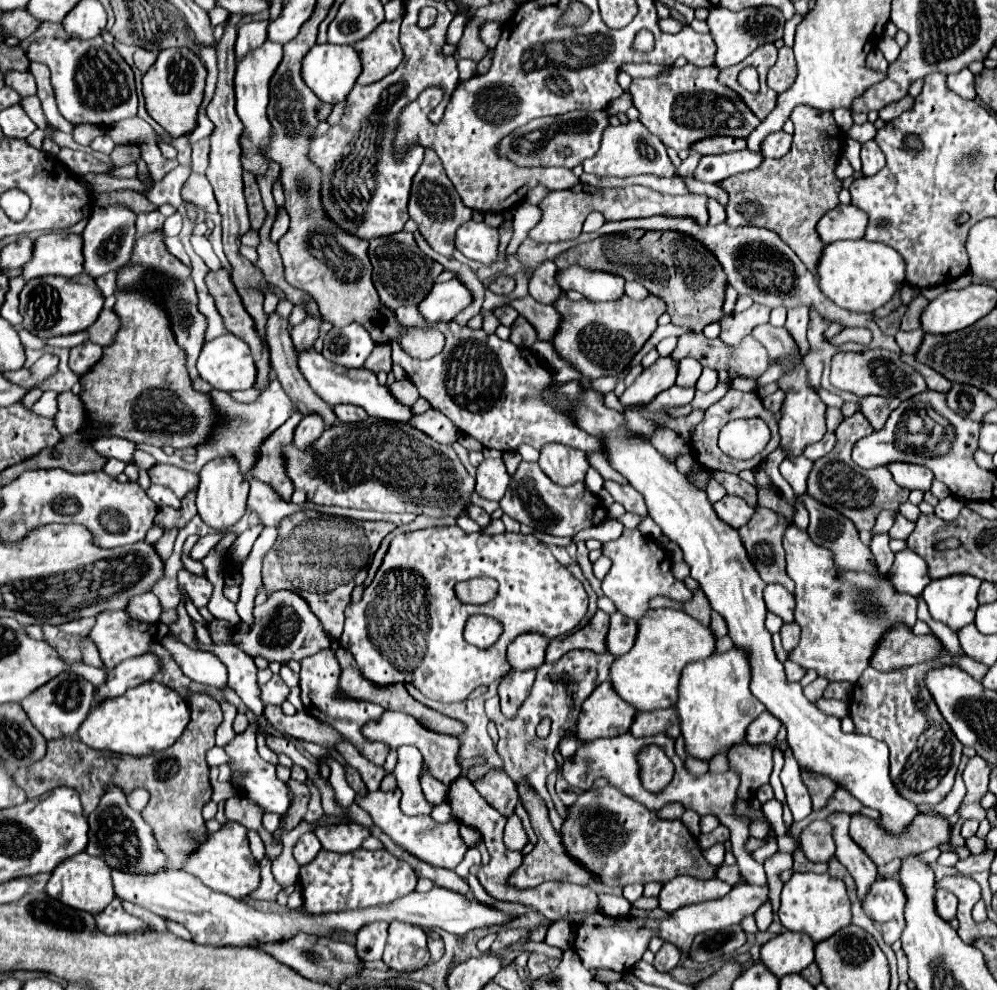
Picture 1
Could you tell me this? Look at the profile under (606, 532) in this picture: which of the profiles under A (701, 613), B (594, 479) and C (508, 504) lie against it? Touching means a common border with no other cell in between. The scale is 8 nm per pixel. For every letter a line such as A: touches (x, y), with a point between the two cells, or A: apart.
A: apart
B: apart
C: touches (590, 527)

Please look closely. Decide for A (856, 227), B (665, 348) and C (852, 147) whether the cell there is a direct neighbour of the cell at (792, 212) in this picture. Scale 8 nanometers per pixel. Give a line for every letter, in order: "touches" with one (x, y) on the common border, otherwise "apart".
A: touches (819, 220)
B: apart
C: touches (843, 146)

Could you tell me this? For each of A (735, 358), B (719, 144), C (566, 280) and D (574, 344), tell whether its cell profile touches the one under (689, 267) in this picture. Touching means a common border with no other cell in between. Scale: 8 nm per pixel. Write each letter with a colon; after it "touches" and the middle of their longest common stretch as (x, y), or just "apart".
A: touches (694, 331)
B: apart
C: touches (593, 269)
D: touches (661, 299)

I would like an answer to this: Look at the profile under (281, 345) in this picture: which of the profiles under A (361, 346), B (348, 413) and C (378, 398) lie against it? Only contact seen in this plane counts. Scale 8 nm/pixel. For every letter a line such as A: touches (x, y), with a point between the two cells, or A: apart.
A: apart
B: touches (335, 414)
C: touches (310, 385)

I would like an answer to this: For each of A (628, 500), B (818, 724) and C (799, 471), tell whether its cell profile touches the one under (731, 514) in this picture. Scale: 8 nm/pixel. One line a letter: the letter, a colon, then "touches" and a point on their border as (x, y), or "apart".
A: apart
B: touches (721, 519)
C: apart

